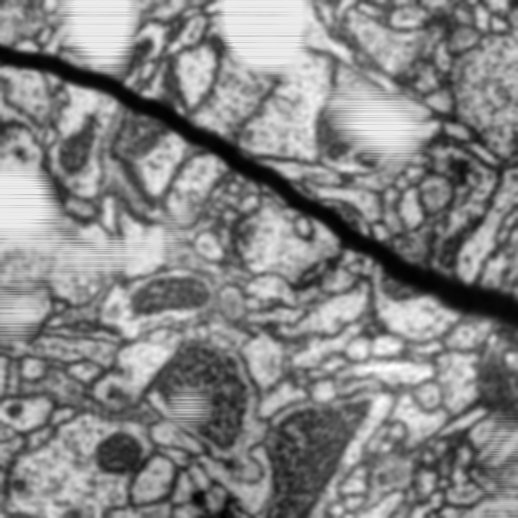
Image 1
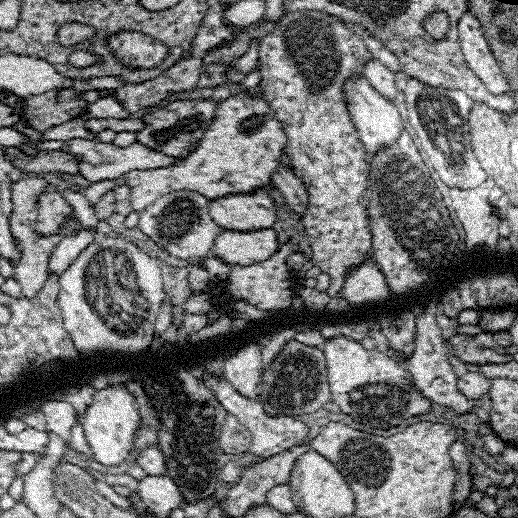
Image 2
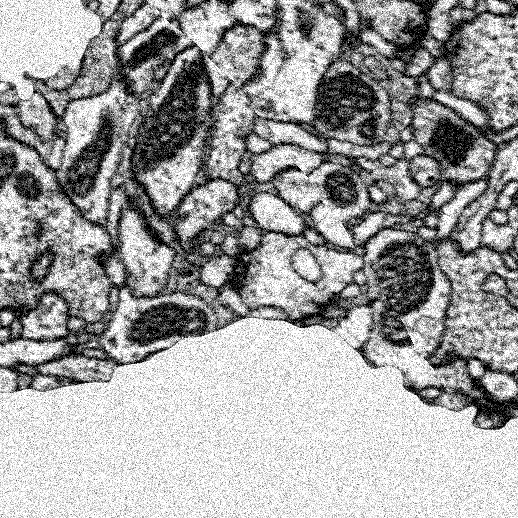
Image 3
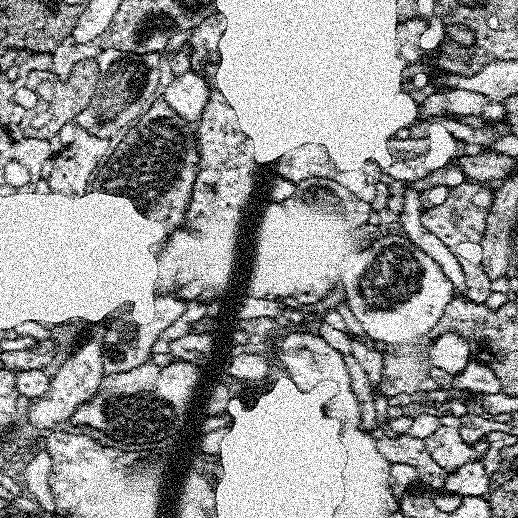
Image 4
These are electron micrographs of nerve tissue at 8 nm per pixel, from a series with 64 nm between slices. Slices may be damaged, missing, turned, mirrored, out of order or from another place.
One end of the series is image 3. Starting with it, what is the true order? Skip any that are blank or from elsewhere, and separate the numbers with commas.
3, 1, 2, 4

